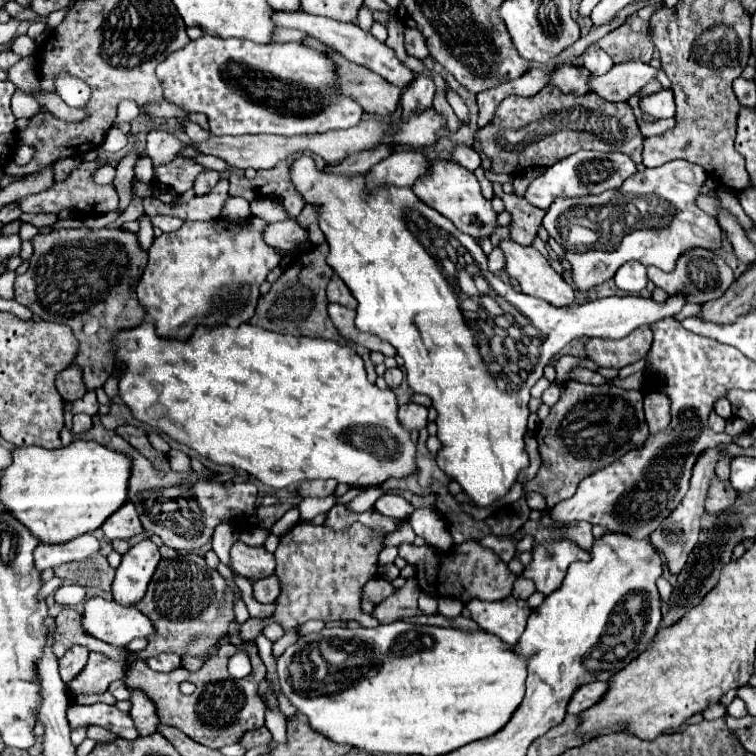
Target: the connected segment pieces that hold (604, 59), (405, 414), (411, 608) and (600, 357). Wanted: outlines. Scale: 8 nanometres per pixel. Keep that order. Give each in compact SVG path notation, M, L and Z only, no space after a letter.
M591 43L581 57L583 57L583 67L587 67L593 75L603 75L613 67L613 61L607 57L605 51L601 51L597 43Z
M405 403L399 407L399 421L407 431L421 431L427 427L427 409L423 405Z
M411 577L407 579L407 583L397 589L391 597L387 597L385 601L381 601L373 615L379 619L381 624L393 623L399 619L409 619L415 617L419 607L417 607L417 597L419 597L421 589L417 589L417 579Z
M643 326L635 329L629 337L625 337L621 341L587 339L585 353L591 361L595 361L597 367L621 369L639 359L645 359L645 355L651 349L651 341L653 341L651 329Z

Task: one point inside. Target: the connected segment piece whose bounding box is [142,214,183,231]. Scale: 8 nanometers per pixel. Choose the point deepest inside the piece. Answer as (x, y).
(166, 223)

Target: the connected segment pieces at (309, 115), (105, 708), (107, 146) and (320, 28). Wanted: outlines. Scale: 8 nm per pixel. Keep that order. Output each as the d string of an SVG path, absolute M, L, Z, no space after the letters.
M203 35L201 39L189 41L183 49L173 51L161 65L157 65L157 79L161 81L163 87L163 97L171 103L175 103L177 107L185 109L187 113L205 113L209 119L209 131L213 135L247 135L247 133L273 133L273 135L305 135L305 133L323 133L329 129L347 129L351 125L357 125L361 121L363 109L349 97L343 97L337 89L335 89L335 69L333 69L333 61L315 49L305 47L303 43L269 43L269 45L257 45L253 41L245 41L245 39L219 39L213 35Z
M105 703L69 705L67 721L69 721L71 731L79 729L79 727L99 725L99 727L105 727L111 733L115 733L117 737L123 737L123 739L139 737L129 713L119 711L115 705L105 705Z
M111 127L106 133L101 146L105 151L115 153L115 151L121 151L125 145L127 145L127 135L125 135L119 128Z
M273 9L273 23L277 27L291 27L291 29L299 29L315 39L319 39L323 45L333 47L335 51L339 51L345 59L369 67L371 71L379 73L381 77L385 77L389 83L397 85L397 87L405 87L409 81L413 81L413 73L395 57L395 51L391 47L387 47L385 43L379 43L371 33L365 33L363 29L359 29L357 25L349 25L343 21L333 21L329 17L319 17L319 15L309 15L305 11L297 11L297 13L283 13L283 11L275 11Z

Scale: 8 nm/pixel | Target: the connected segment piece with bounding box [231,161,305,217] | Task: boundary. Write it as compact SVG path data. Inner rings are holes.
M283 161L275 169L257 171L255 179L245 179L239 175L231 175L231 195L245 197L247 201L259 199L263 195L275 195L281 199L281 205L287 209L291 217L297 217L305 205L303 197L299 197L297 189L291 187L291 163Z

